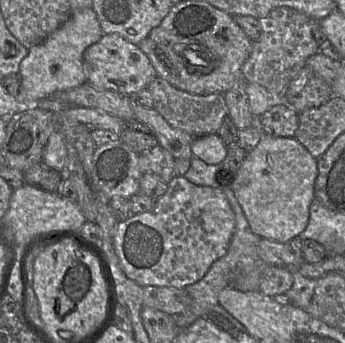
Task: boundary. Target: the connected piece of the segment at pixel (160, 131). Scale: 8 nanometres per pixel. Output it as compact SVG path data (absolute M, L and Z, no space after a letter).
M131 101L134 120L145 124L158 140L159 146L167 150L175 159L191 159L191 143L194 138L170 126L153 108L147 109L136 101Z

